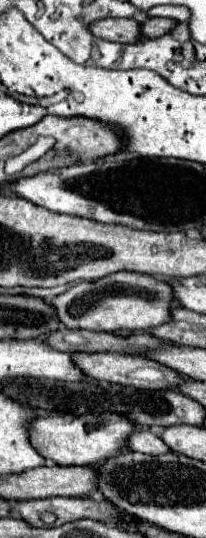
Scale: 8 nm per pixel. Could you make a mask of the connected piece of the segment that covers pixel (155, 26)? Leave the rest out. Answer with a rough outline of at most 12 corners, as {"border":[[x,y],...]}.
{"border":[[152,17],[142,25],[142,35],[156,39],[176,27],[174,19]]}

